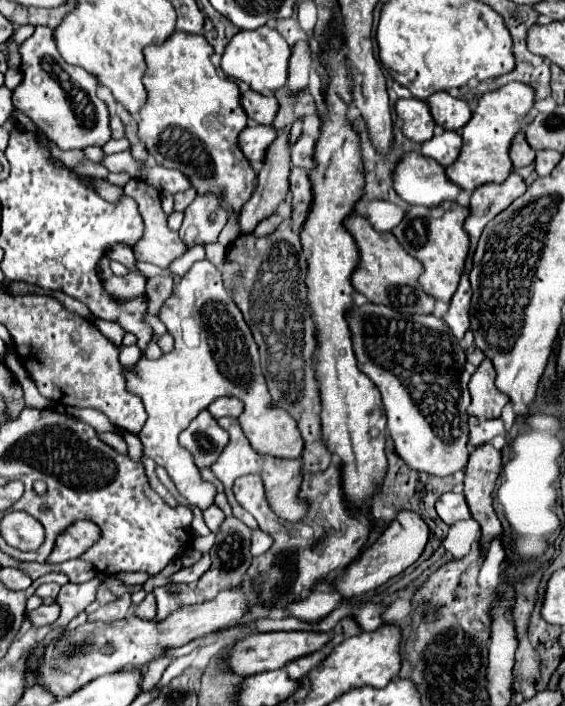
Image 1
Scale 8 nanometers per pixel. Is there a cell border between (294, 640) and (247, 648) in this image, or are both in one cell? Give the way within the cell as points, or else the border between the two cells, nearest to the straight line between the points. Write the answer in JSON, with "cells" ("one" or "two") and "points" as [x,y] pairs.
{"cells":"one","points":[[270,639]]}

